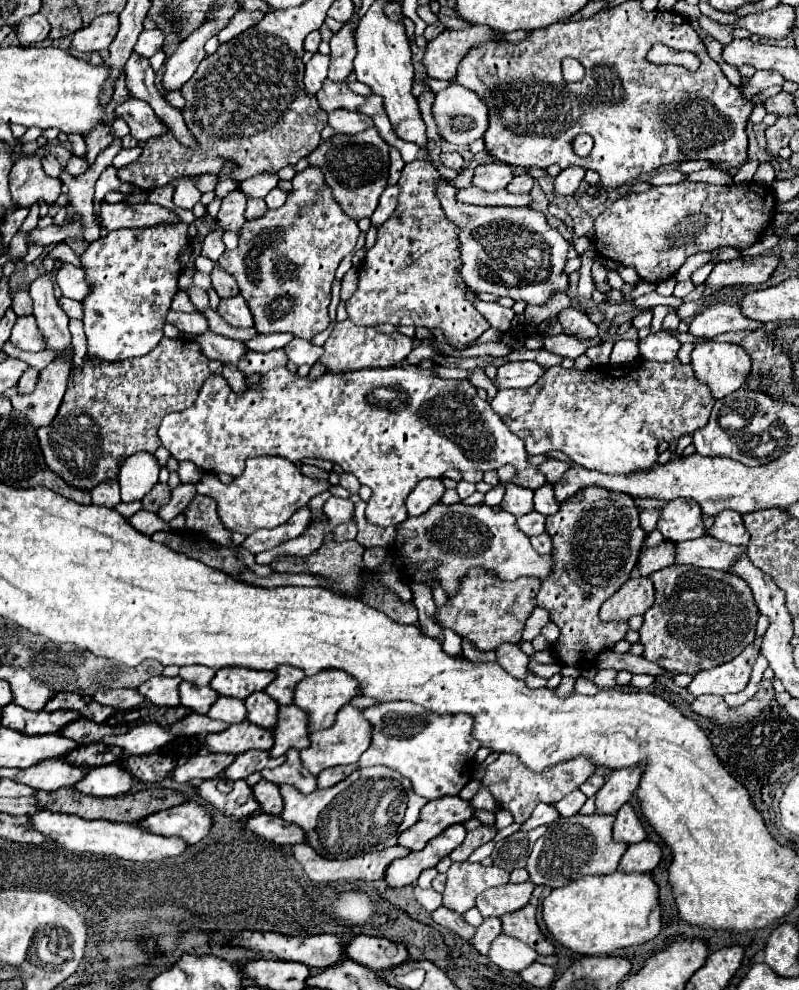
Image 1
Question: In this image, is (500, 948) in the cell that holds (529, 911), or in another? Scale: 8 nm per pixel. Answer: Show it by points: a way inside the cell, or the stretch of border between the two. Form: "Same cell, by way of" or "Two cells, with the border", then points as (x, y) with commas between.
Two cells, with the border (503, 931), (527, 944), (539, 955)

